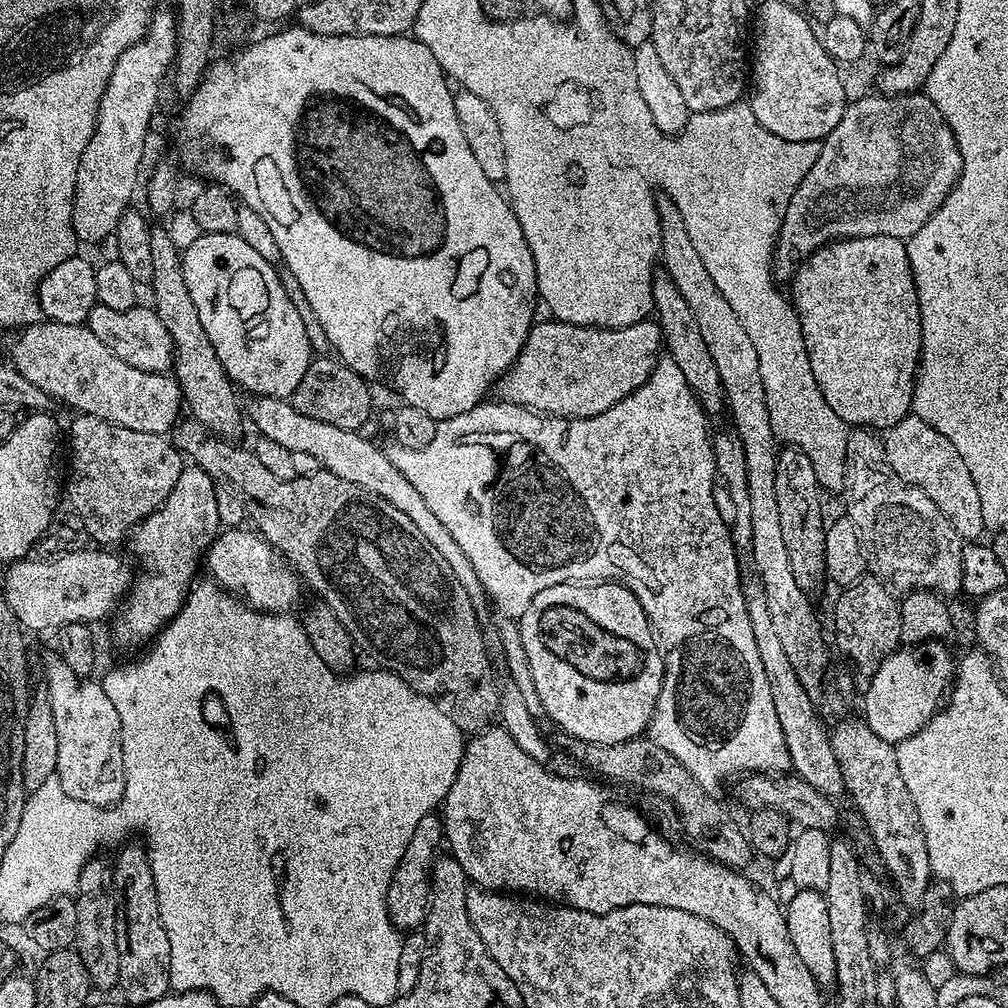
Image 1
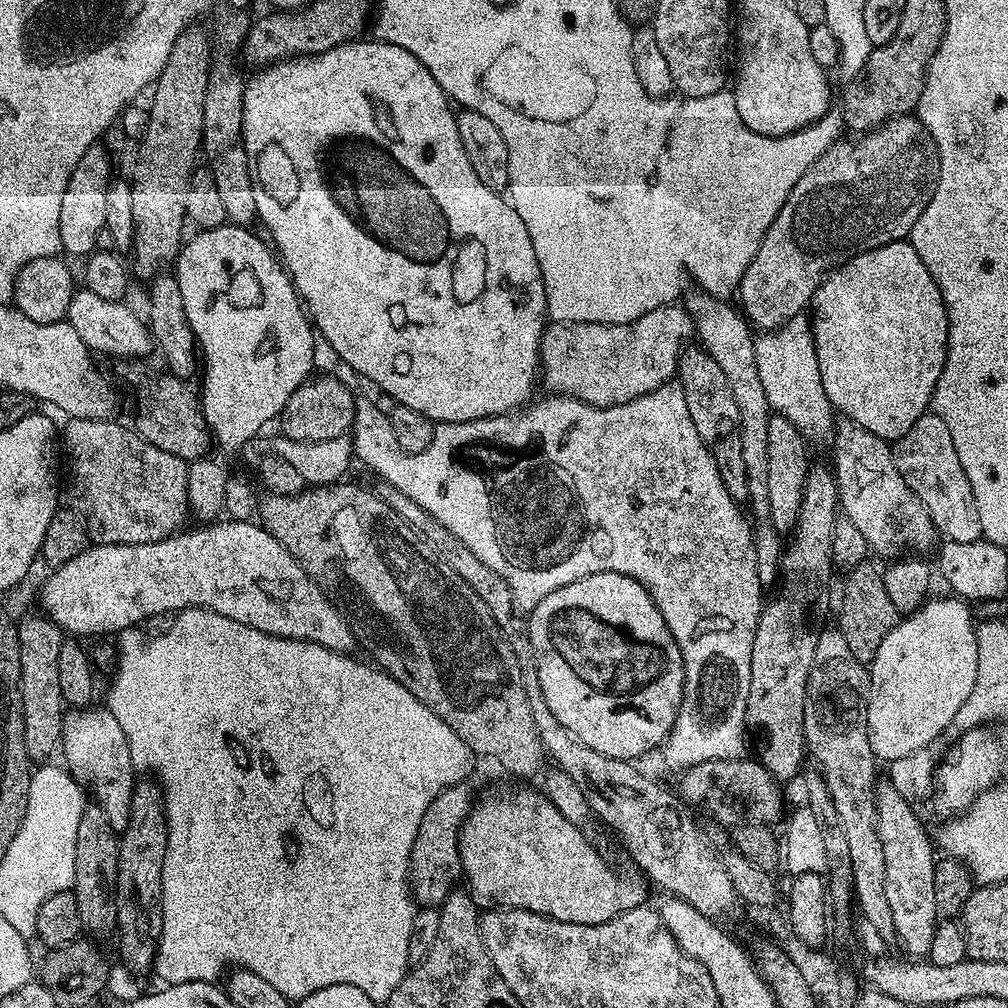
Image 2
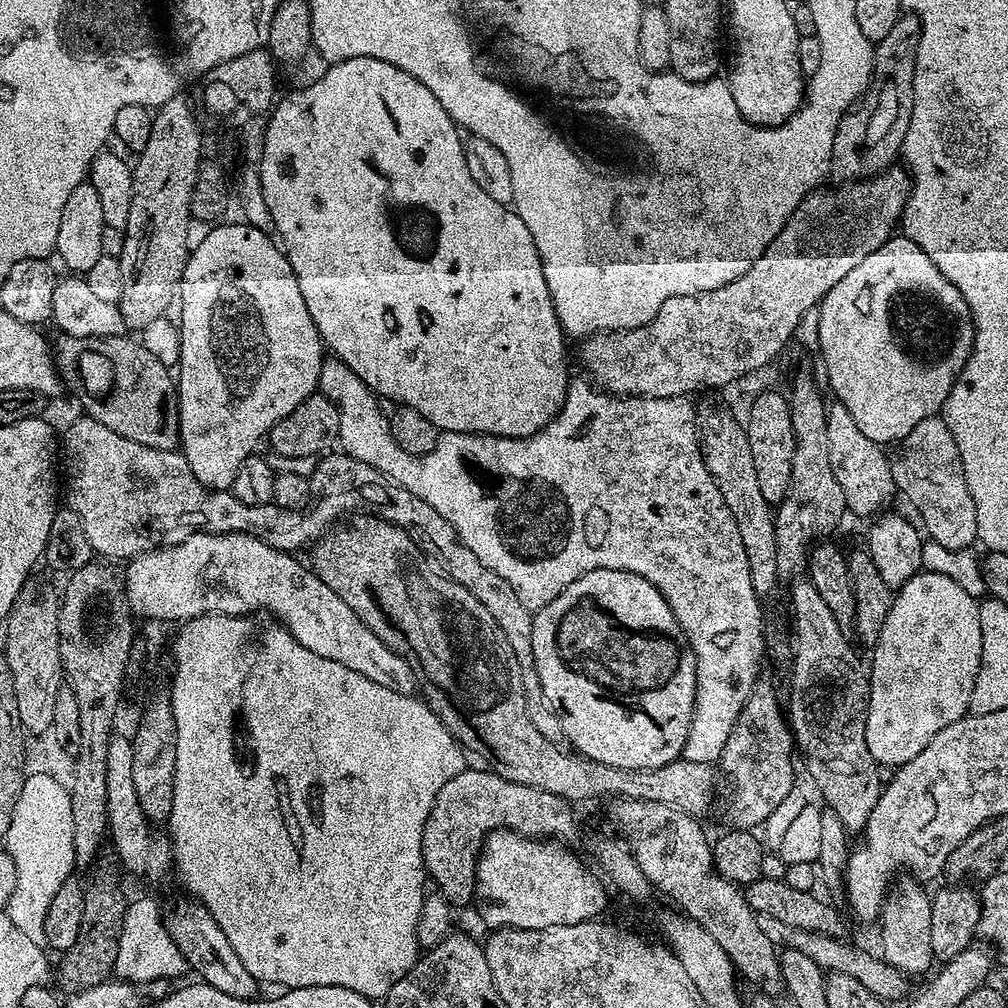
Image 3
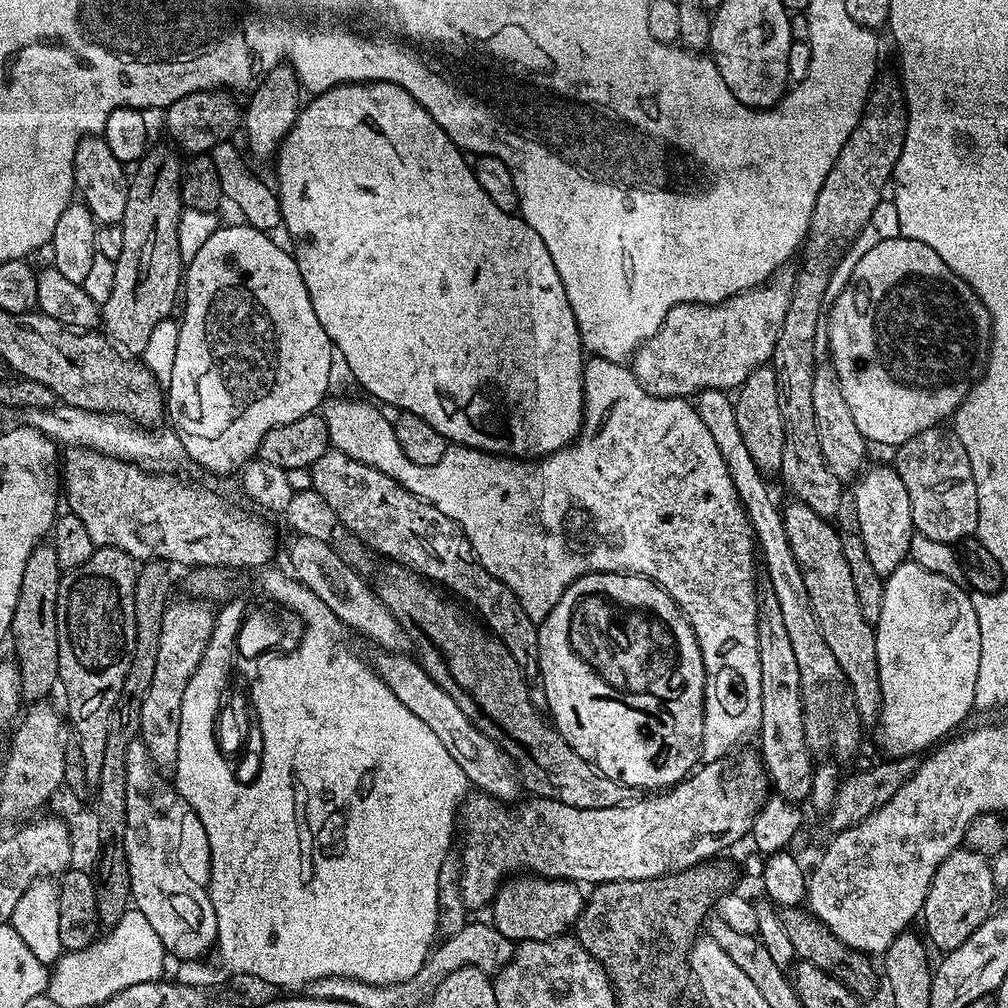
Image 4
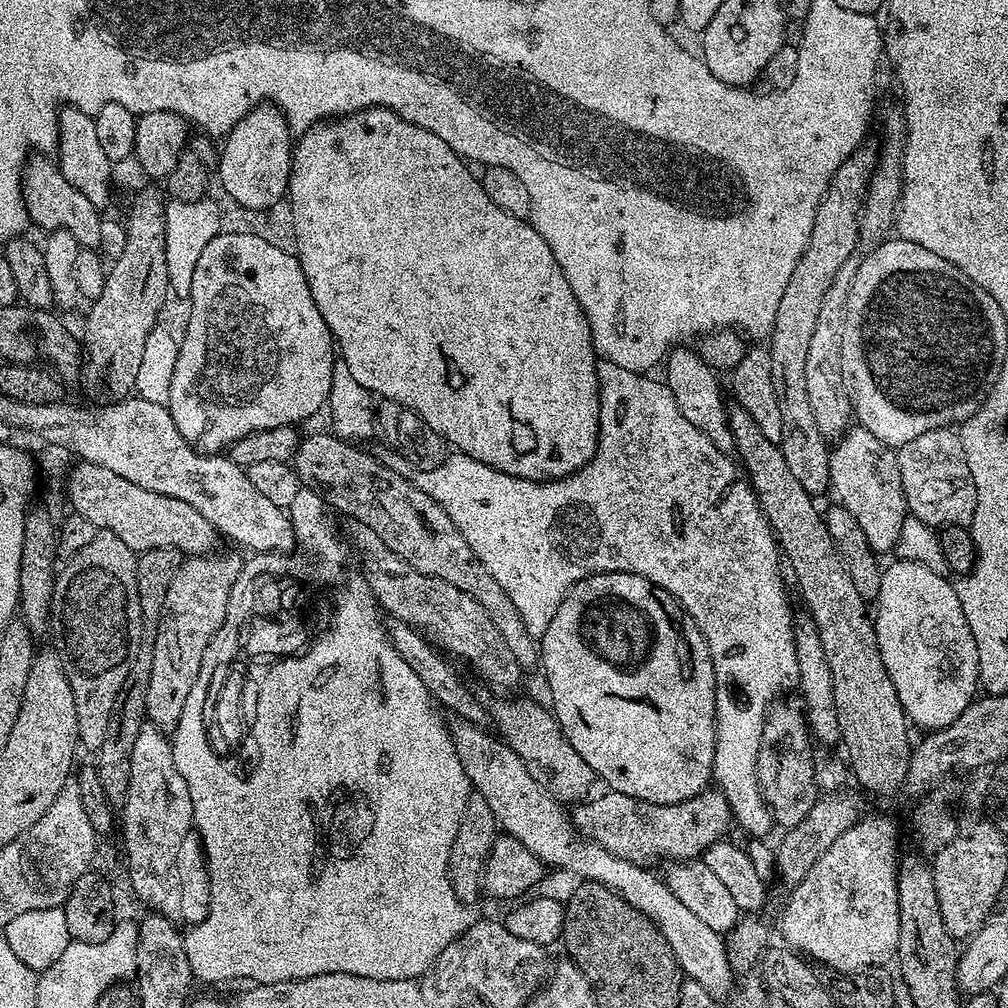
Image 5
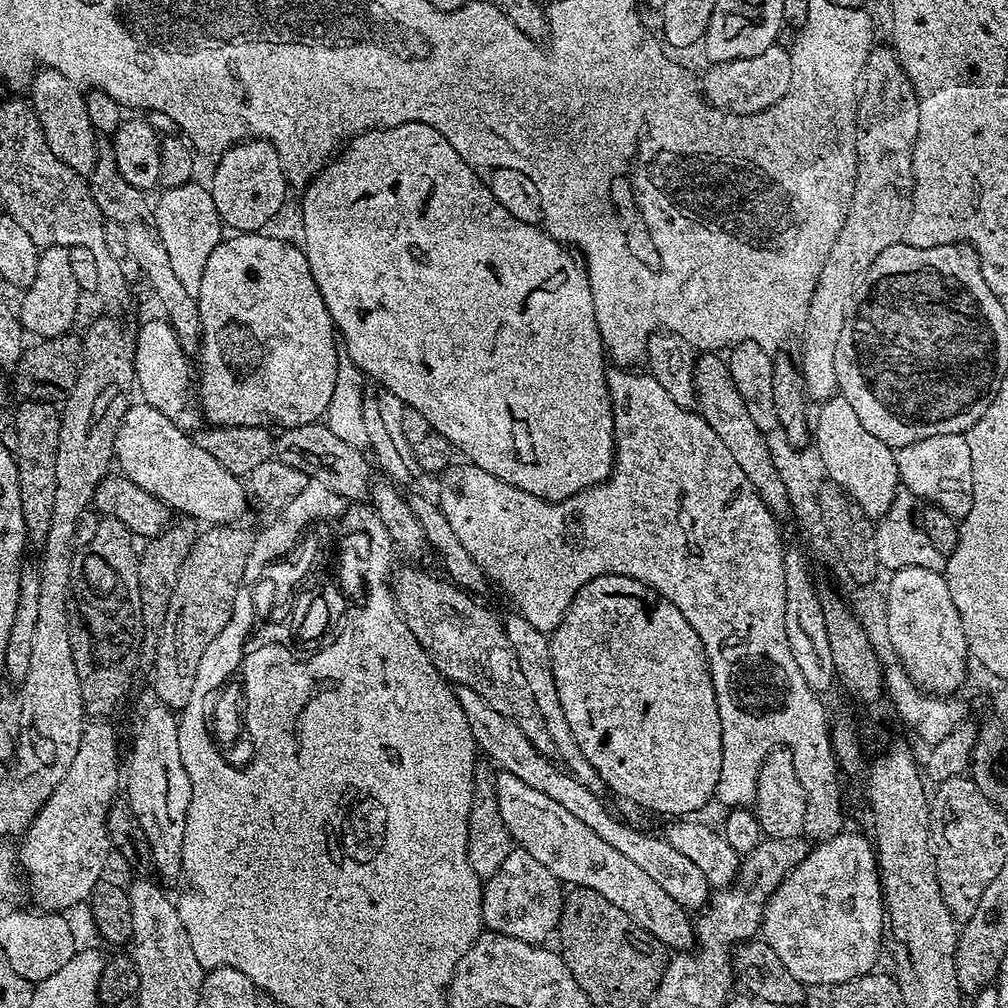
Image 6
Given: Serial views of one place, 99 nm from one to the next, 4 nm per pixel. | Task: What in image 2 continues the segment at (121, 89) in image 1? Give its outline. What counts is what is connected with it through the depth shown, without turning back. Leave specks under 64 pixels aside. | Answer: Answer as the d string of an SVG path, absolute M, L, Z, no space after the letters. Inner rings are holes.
M100 146L84 152L74 174L68 177L66 194L60 195L60 246L65 253L84 258L96 251L96 239L107 222L107 192L113 183L112 160Z

